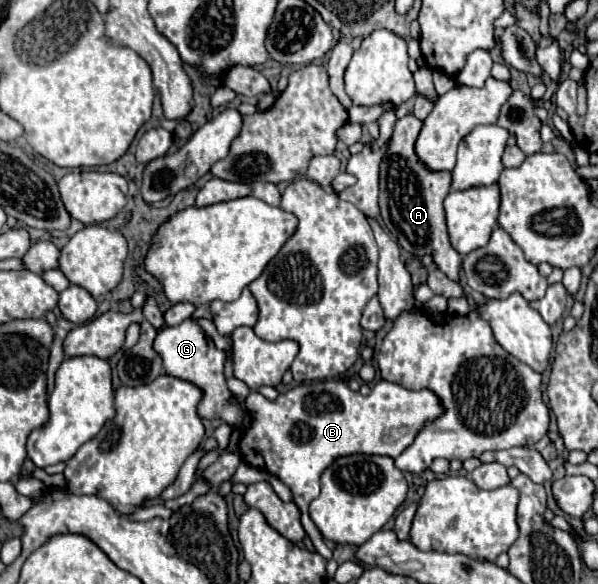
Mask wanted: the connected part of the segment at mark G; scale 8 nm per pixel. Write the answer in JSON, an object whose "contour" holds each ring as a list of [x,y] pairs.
{"contour":[[[149,297],[147,303],[143,305],[143,315],[147,321],[151,321],[155,325],[155,329],[159,329],[159,333],[153,341],[153,349],[163,359],[165,375],[185,379],[203,391],[203,399],[199,401],[199,407],[197,407],[197,413],[201,419],[221,419],[221,421],[229,423],[231,427],[239,427],[245,419],[245,411],[229,401],[231,391],[227,389],[225,375],[223,375],[223,367],[225,367],[225,359],[227,359],[225,353],[213,345],[213,341],[203,333],[199,323],[193,319],[185,319],[177,327],[163,327],[165,325],[163,313],[159,311],[157,303],[151,303],[151,299],[153,297]]]}

